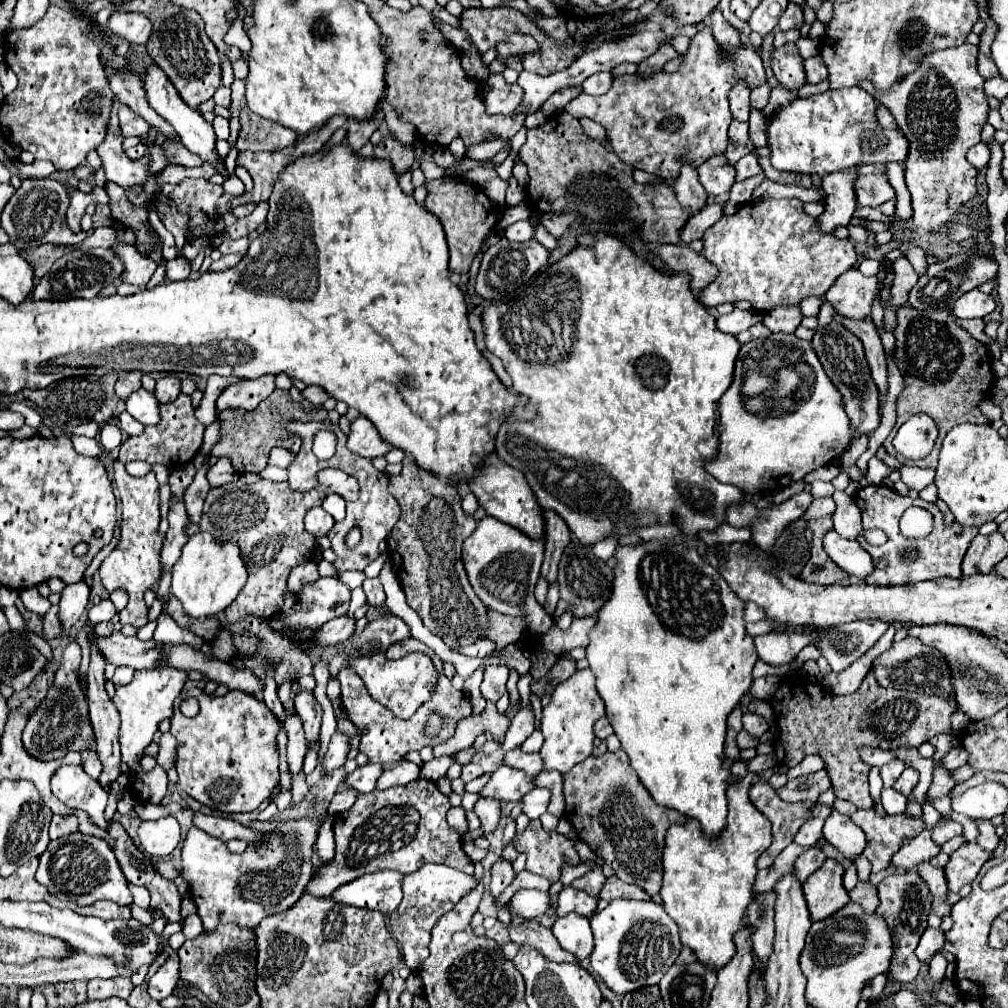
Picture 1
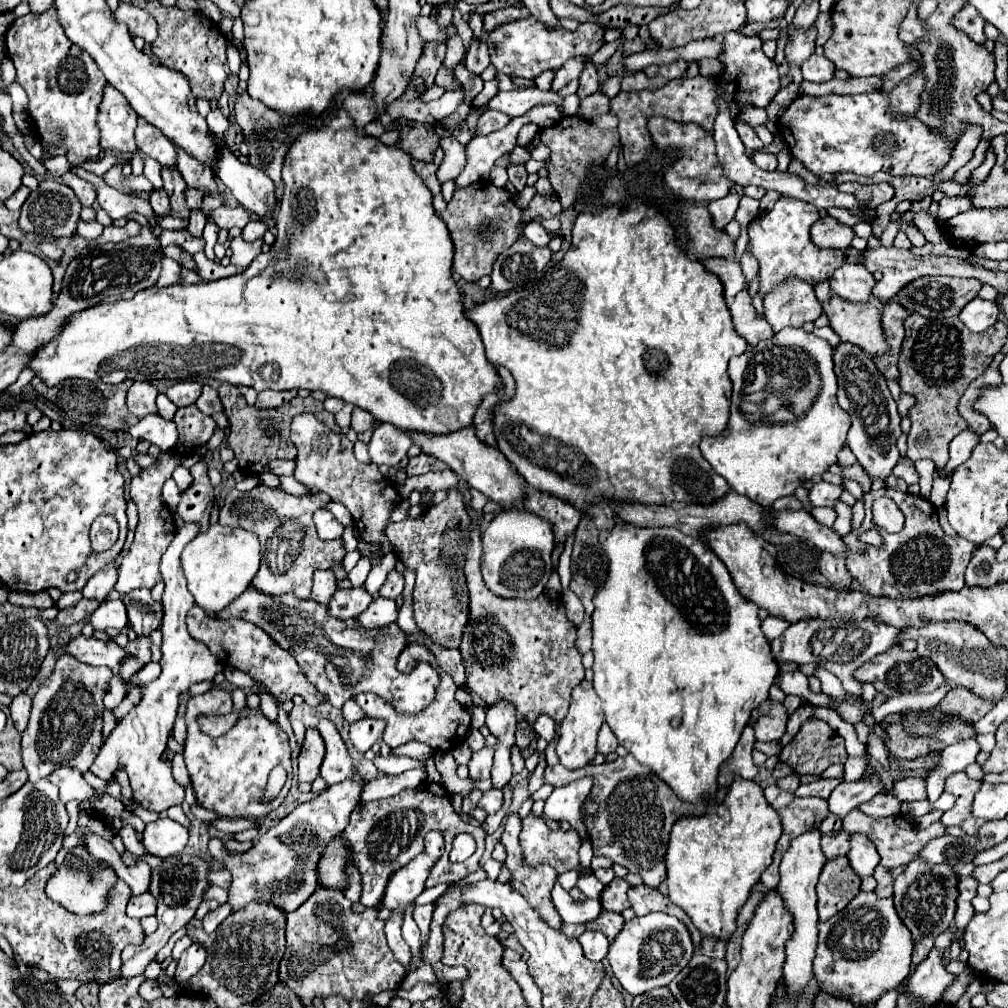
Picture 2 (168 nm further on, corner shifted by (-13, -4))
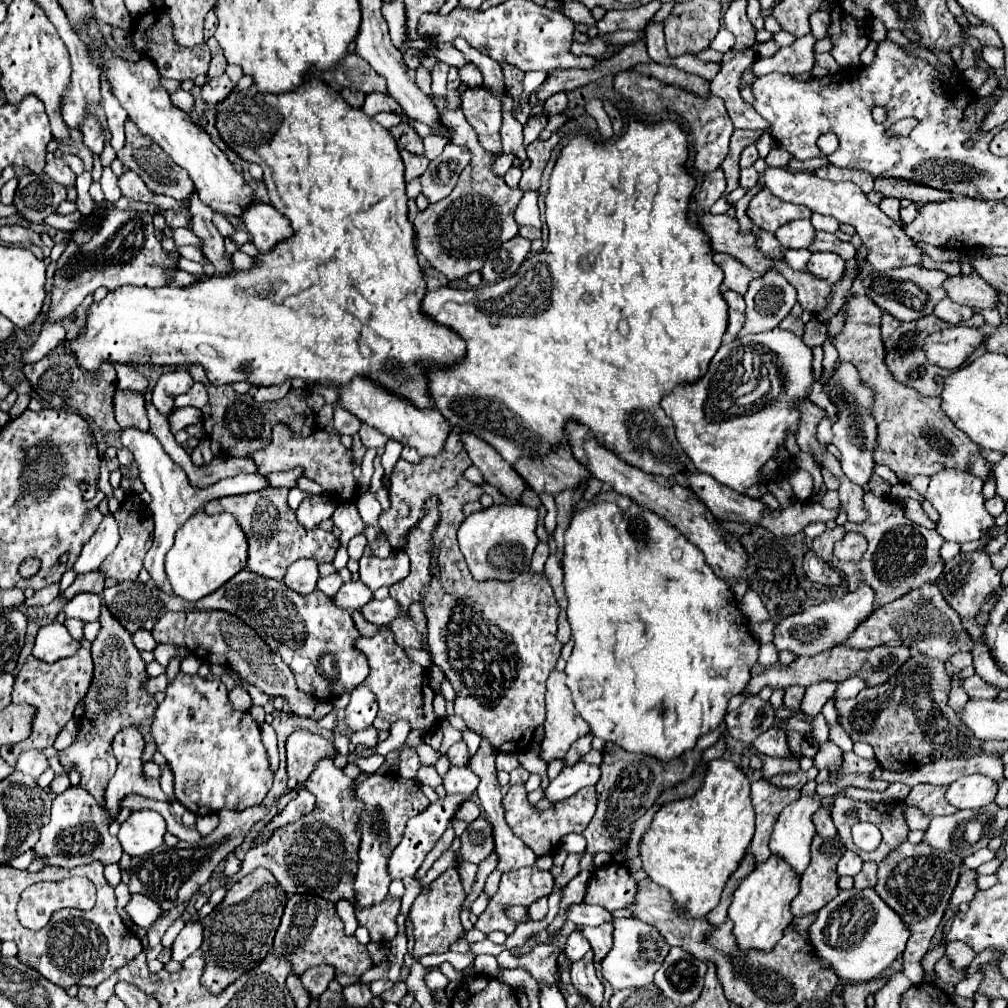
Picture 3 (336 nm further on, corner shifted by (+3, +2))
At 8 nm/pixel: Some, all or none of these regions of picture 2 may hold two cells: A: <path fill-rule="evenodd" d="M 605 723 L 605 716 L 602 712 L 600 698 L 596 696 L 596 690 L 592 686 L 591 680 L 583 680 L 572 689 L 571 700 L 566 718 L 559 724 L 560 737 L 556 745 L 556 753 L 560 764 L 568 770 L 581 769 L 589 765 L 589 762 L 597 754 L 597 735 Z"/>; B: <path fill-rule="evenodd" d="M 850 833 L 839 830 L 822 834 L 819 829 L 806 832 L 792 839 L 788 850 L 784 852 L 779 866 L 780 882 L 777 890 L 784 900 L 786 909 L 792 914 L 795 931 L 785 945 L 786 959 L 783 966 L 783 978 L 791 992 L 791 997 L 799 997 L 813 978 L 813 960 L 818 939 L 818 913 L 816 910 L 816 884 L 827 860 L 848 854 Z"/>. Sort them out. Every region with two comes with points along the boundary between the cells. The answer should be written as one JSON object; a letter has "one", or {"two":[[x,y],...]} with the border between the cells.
{"A":"one","B":{"two":[[823,834],[820,837],[820,849],[827,859]]}}

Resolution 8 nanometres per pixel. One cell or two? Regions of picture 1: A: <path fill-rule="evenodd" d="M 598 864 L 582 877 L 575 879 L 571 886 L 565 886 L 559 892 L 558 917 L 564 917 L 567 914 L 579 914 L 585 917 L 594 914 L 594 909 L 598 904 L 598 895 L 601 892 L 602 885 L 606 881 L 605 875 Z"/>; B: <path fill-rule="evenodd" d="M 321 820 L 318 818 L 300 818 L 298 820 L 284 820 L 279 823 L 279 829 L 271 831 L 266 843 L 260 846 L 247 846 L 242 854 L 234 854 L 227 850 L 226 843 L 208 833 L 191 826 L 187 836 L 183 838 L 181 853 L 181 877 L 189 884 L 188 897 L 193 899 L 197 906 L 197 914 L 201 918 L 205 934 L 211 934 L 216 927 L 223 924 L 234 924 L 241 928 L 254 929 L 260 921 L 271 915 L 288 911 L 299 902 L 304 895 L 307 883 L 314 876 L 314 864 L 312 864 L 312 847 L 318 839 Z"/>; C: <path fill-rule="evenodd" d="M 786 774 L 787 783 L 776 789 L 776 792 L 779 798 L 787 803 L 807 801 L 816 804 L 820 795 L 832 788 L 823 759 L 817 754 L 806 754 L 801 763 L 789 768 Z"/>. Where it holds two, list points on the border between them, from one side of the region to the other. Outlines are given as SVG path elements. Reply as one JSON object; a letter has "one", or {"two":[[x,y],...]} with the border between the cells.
{"A":{"two":[[571,886],[593,894],[597,898]]},"B":"one","C":{"two":[[823,768],[805,773],[788,780]]}}

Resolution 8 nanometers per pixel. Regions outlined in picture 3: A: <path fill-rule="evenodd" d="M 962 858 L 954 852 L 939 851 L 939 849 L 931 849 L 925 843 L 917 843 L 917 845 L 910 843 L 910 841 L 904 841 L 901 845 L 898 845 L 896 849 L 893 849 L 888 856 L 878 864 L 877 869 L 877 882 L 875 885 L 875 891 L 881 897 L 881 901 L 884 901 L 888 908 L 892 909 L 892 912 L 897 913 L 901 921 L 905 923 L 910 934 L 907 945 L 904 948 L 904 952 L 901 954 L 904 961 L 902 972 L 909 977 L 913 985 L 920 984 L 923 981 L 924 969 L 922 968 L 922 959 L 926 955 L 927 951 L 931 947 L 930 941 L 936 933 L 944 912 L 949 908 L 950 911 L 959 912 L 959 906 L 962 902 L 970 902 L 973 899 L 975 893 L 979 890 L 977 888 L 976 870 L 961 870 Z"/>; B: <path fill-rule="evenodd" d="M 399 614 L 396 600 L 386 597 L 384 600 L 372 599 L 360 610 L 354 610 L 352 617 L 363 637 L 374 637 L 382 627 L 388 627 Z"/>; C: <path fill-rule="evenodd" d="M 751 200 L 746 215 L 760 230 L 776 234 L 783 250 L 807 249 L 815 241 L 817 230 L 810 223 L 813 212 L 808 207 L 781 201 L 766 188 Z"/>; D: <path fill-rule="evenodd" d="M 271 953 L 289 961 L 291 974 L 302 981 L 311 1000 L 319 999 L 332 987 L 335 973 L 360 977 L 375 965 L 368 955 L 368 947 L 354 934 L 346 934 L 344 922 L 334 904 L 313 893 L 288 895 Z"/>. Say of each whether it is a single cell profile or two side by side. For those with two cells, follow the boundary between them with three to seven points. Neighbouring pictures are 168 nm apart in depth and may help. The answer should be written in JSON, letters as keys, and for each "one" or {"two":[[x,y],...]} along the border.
{"A":{"two":[[961,870],[956,877],[948,901],[949,907]]},"B":{"two":[[359,610],[359,613],[365,619],[381,627]]},"C":{"two":[[808,218],[790,220],[782,224],[775,233]]},"D":{"two":[[335,972],[326,963],[323,963],[311,966],[299,978]]}}

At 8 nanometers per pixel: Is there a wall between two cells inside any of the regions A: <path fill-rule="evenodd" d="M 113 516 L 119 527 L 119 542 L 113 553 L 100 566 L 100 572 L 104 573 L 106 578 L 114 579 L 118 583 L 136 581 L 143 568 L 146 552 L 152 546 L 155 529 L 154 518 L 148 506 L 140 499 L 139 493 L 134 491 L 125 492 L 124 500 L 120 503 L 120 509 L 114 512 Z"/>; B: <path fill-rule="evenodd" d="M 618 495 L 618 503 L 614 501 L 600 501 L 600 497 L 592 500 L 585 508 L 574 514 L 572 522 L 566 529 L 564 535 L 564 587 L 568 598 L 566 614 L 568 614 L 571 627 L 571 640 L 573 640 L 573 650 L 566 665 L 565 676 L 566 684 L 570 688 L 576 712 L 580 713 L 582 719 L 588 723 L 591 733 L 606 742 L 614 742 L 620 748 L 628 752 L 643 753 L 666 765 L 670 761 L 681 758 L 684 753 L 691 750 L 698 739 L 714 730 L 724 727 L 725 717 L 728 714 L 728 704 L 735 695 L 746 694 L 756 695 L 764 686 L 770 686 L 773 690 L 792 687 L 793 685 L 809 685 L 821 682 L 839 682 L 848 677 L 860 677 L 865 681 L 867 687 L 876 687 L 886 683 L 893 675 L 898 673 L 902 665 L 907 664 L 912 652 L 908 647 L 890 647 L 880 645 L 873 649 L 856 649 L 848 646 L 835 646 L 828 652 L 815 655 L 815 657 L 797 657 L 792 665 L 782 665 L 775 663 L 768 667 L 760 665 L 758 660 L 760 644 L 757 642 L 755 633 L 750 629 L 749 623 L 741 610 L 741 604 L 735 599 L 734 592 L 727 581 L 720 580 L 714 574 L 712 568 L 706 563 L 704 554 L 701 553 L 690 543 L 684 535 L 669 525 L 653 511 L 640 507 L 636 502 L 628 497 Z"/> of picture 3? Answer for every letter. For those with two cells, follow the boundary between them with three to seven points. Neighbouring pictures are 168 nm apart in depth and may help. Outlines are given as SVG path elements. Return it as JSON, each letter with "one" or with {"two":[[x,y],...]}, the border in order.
{"A":"one","B":{"two":[[756,661],[751,666],[750,680],[744,689],[745,691]]}}

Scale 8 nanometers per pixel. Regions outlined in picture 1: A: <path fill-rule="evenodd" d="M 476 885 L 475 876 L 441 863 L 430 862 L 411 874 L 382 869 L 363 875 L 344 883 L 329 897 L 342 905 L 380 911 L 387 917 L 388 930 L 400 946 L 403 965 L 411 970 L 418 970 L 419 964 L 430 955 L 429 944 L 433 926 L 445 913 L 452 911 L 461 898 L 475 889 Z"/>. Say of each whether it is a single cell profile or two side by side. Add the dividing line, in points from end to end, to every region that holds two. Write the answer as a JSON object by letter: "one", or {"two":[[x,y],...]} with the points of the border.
{"A":{"two":[[404,874],[400,883],[401,900],[386,916]]}}

